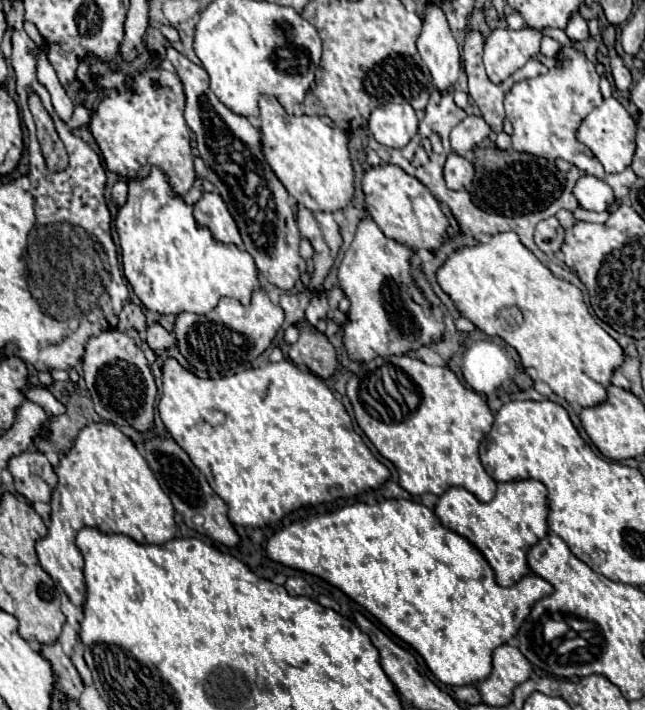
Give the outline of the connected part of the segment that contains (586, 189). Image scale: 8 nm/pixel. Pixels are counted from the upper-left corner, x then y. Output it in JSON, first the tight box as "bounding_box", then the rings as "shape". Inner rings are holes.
{"bounding_box":[575,175,615,211],"shape":[[[585,175],[577,181],[575,185],[575,197],[579,201],[579,205],[587,211],[609,211],[609,207],[615,203],[615,197],[613,197],[613,189],[597,179],[597,177],[591,177],[591,175]]]}

